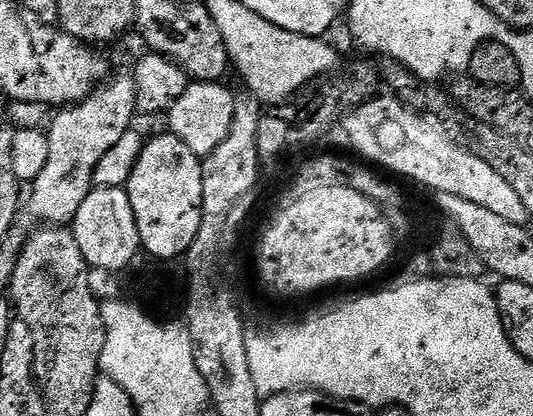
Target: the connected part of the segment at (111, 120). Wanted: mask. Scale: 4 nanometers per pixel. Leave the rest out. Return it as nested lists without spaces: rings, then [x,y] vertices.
[[[133,75],[118,76],[112,80],[103,83],[88,99],[59,111],[62,113],[51,122],[50,128],[48,127],[50,138],[48,162],[32,182],[34,193],[31,194],[30,201],[27,204],[25,201],[24,204],[25,211],[26,208],[30,211],[32,219],[42,220],[38,222],[53,222],[58,226],[69,225],[74,219],[76,210],[80,210],[84,198],[88,198],[90,189],[94,187],[94,171],[96,166],[100,166],[100,158],[104,158],[104,154],[108,154],[108,150],[112,150],[112,146],[116,146],[116,142],[120,142],[120,138],[124,138],[124,134],[131,131],[133,124],[130,123],[138,112],[136,102],[138,91],[134,85]]]

